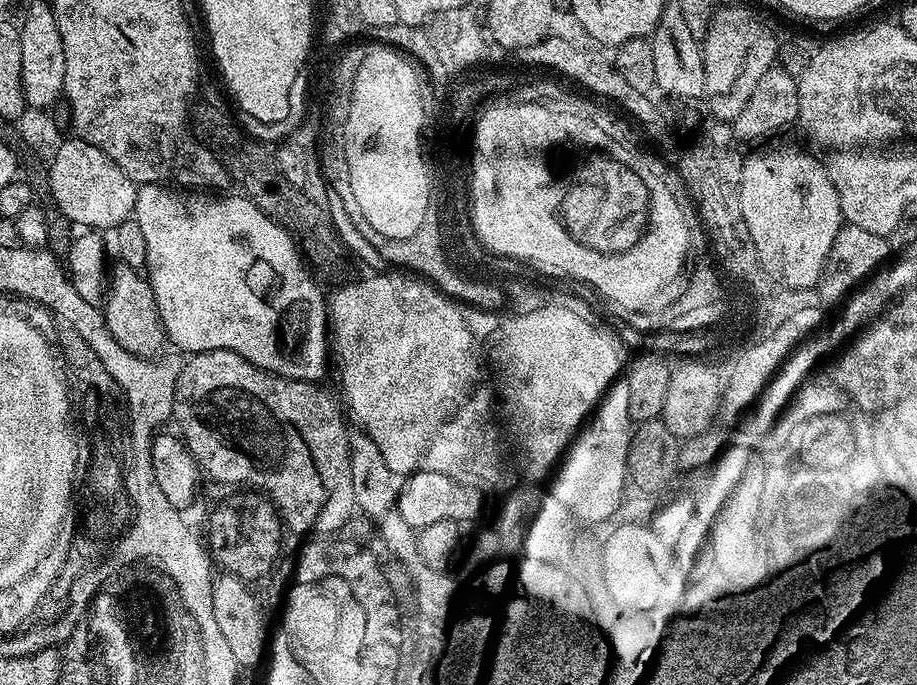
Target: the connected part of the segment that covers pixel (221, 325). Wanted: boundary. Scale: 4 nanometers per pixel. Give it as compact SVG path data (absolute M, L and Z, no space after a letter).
M141 184L135 189L134 199L132 201L132 216L136 220L139 229L142 230L142 238L146 242L146 256L144 258L144 268L146 269L146 279L148 284L152 287L152 293L154 294L154 302L156 303L156 309L160 315L160 321L164 327L164 334L169 345L177 344L178 347L184 351L184 354L191 354L194 352L205 352L206 350L214 350L215 348L221 348L222 350L230 350L234 354L238 354L242 358L246 358L252 363L255 368L261 368L267 372L274 372L277 376L285 376L286 378L294 378L295 380L311 380L313 382L320 382L328 375L328 370L324 366L324 336L323 336L323 308L320 305L320 297L316 294L316 290L312 287L312 284L308 283L308 279L304 276L300 270L300 266L297 263L295 253L292 250L292 246L285 239L284 233L280 232L279 228L273 228L272 224L268 223L268 220L264 216L260 216L259 212L256 212L252 208L252 203L248 201L247 196L243 194L236 194L237 196L212 196L216 194L209 194L204 190L181 190L176 186L165 186L162 184Z

